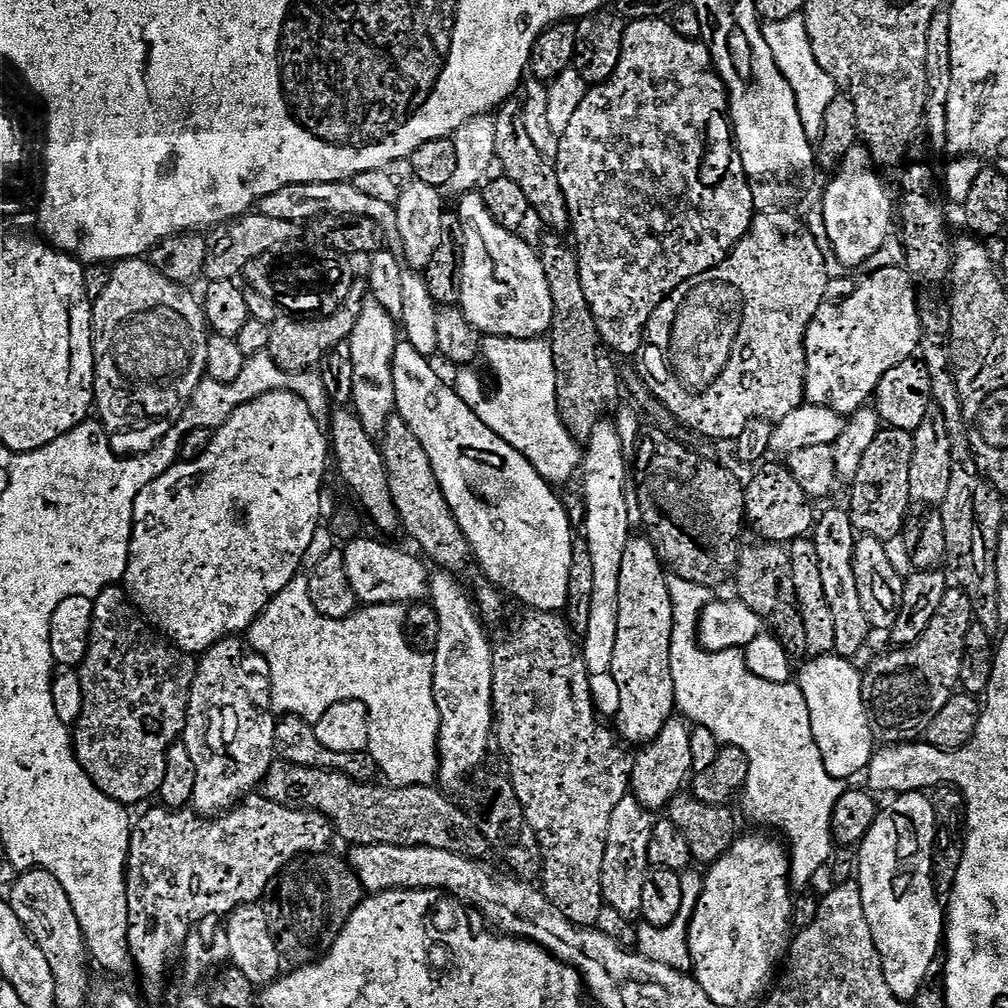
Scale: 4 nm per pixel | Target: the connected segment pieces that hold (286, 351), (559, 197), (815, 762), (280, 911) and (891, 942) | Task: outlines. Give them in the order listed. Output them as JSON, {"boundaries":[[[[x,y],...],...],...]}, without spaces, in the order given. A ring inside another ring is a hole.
{"boundaries":[[[[353,283],[348,289],[348,296],[342,302],[342,306],[327,320],[289,318],[287,315],[280,314],[270,326],[270,346],[267,352],[271,354],[274,362],[283,372],[295,374],[315,369],[334,346],[352,337],[352,331],[362,314],[362,306],[369,292],[367,283]]],[[[513,98],[504,101],[494,113],[496,129],[494,130],[494,150],[496,151],[496,164],[501,168],[503,175],[509,176],[518,182],[528,199],[529,209],[542,223],[556,234],[569,231],[572,215],[566,202],[566,194],[562,194],[562,186],[558,183],[556,165],[553,161],[542,158],[542,153],[534,147],[534,141],[526,130],[526,122],[522,122],[524,113],[521,101]]],[[[669,575],[668,589],[672,599],[672,609],[674,610],[674,626],[672,627],[672,641],[670,642],[670,674],[674,678],[674,694],[676,695],[676,706],[681,717],[687,718],[693,725],[708,727],[714,732],[714,737],[718,739],[721,745],[729,748],[742,750],[748,759],[748,781],[742,793],[744,800],[744,812],[756,824],[765,824],[768,828],[777,828],[781,832],[779,835],[786,841],[788,855],[790,857],[790,884],[793,889],[804,890],[811,885],[814,874],[819,868],[825,867],[829,863],[828,859],[832,856],[834,841],[832,838],[832,815],[834,814],[835,804],[842,798],[845,785],[837,777],[831,776],[822,762],[822,754],[814,742],[814,730],[810,726],[810,710],[806,706],[806,698],[802,694],[799,683],[789,682],[779,684],[778,682],[766,682],[766,678],[758,678],[746,666],[743,651],[739,648],[722,650],[721,652],[708,652],[700,647],[698,643],[698,633],[700,630],[700,616],[704,607],[712,603],[714,599],[713,589],[706,586],[698,586],[694,582],[686,582],[682,578]]],[[[331,851],[314,852],[297,856],[284,867],[278,877],[276,888],[276,905],[270,908],[272,935],[275,936],[277,950],[289,965],[303,966],[313,963],[322,956],[328,955],[338,934],[346,926],[350,914],[365,899],[366,893],[362,882],[357,878],[356,871],[343,855],[331,856]]],[[[906,792],[897,795],[893,799],[897,800],[888,809],[885,807],[878,812],[869,832],[860,841],[858,883],[862,890],[866,922],[870,922],[870,934],[874,934],[874,946],[878,946],[882,970],[886,974],[886,986],[894,990],[899,1000],[912,1002],[915,1001],[918,990],[922,990],[922,982],[926,982],[926,970],[930,970],[930,962],[941,955],[942,941],[946,936],[946,912],[932,881],[932,849],[936,842],[934,806],[927,795]]]]}

